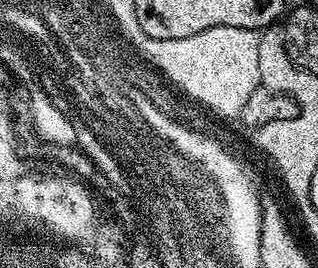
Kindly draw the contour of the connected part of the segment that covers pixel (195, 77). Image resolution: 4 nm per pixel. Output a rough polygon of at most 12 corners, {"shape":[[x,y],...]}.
{"shape":[[261,31],[152,42],[152,61],[234,119],[257,86]]}

